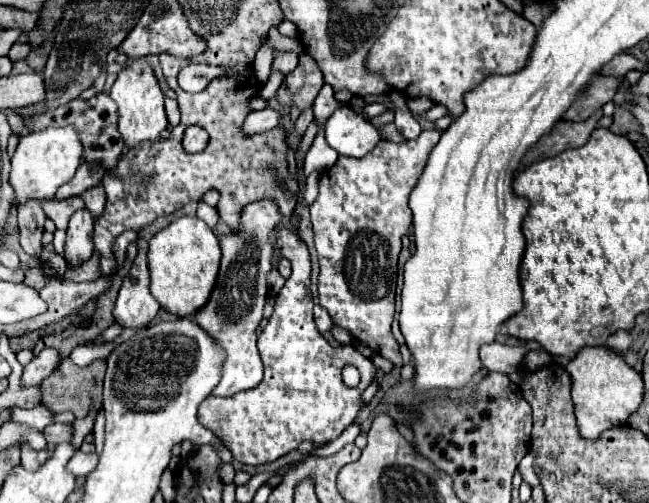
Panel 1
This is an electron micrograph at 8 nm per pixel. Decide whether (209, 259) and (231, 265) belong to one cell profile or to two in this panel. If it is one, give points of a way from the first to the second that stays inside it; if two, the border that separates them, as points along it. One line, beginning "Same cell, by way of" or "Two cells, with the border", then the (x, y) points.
Two cells, with the border (193, 316), (197, 313), (197, 310), (207, 305), (217, 283), (221, 265), (219, 238)

